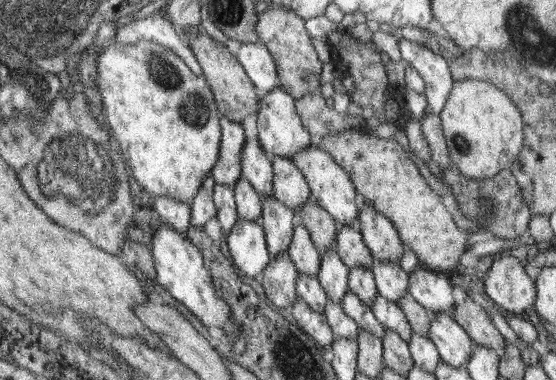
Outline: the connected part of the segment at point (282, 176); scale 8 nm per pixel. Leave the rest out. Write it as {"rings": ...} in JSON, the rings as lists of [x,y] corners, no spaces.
{"rings":[[[287,157],[272,160],[273,197],[297,216],[299,209],[311,199],[310,189],[301,169]]]}

